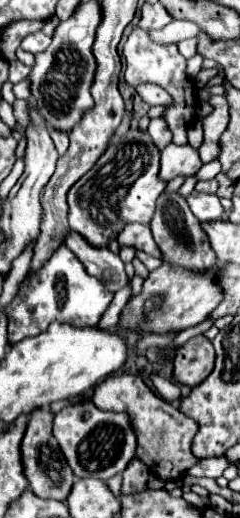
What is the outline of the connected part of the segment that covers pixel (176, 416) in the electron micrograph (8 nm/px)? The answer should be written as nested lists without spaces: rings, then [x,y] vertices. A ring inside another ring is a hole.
[[[125,373],[125,377],[111,377],[99,383],[93,391],[93,403],[99,409],[107,411],[123,411],[129,415],[131,427],[137,437],[137,453],[135,457],[147,465],[149,473],[163,481],[177,481],[185,477],[185,473],[197,465],[197,457],[191,453],[193,437],[199,431],[197,421],[179,413],[177,407],[155,395],[139,375]]]

